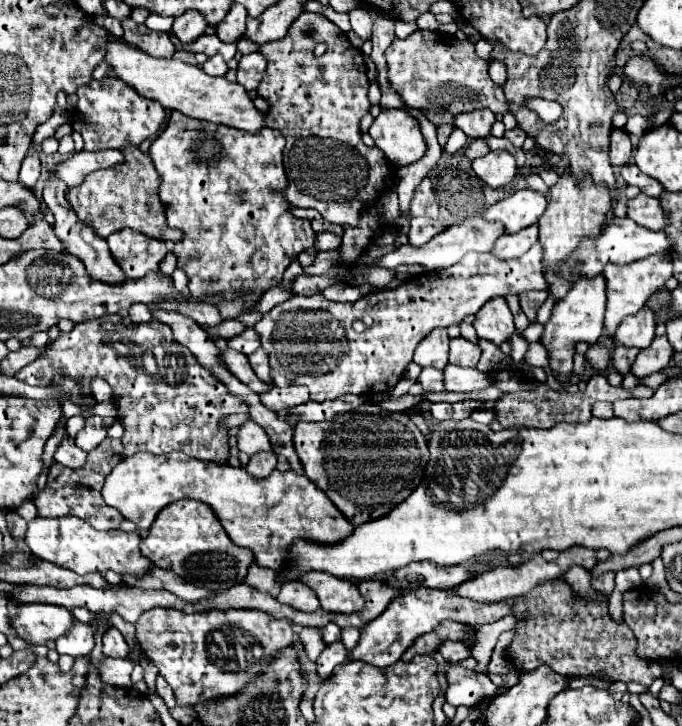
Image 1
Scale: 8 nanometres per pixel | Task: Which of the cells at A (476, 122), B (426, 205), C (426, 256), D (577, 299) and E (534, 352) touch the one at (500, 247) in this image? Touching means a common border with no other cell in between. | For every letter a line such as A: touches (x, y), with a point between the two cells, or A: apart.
A: apart
B: apart
C: touches (495, 242)
D: apart
E: apart

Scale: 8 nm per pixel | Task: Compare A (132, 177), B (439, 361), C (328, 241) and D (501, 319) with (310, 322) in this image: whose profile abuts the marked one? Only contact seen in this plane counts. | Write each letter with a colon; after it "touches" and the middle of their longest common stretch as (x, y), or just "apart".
A: apart
B: touches (423, 339)
C: apart
D: touches (489, 300)

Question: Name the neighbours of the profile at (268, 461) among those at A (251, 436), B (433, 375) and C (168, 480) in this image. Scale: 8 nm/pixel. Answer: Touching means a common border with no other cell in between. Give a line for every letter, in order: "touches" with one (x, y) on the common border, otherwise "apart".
A: touches (261, 451)
B: apart
C: touches (256, 477)

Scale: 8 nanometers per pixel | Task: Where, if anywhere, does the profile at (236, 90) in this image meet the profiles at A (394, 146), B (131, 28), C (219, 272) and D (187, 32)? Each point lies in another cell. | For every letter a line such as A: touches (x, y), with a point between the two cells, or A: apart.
A: apart
B: touches (144, 51)
C: touches (216, 123)
D: apart

